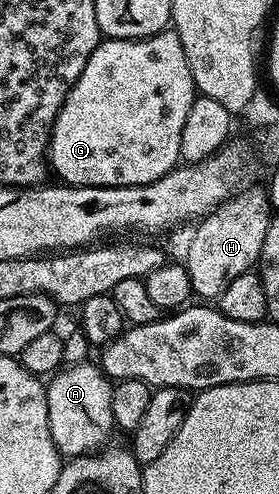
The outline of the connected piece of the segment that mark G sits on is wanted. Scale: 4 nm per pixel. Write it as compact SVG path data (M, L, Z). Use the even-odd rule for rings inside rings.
M174 31L142 37L140 41L100 40L51 129L50 168L59 175L60 182L72 187L92 185L102 189L127 189L130 185L153 183L180 164L181 130L196 96L185 47Z

